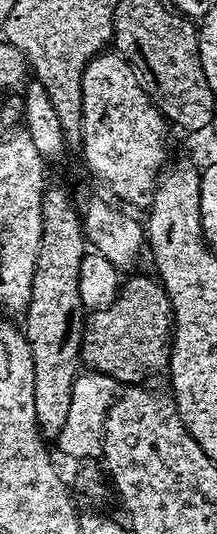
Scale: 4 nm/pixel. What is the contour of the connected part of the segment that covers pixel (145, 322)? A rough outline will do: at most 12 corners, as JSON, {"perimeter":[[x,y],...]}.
{"perimeter":[[156,276],[124,282],[81,330],[86,370],[168,370],[173,308]]}

